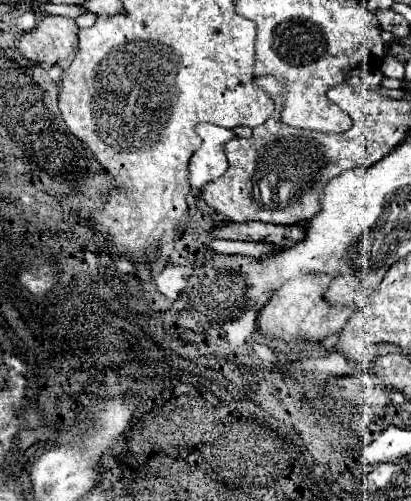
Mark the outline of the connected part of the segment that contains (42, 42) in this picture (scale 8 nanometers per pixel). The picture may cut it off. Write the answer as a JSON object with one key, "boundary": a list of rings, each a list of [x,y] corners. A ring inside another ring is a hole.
{"boundary":[[[45,16],[35,30],[19,40],[19,50],[37,64],[57,64],[73,52],[77,24],[67,16]]]}

